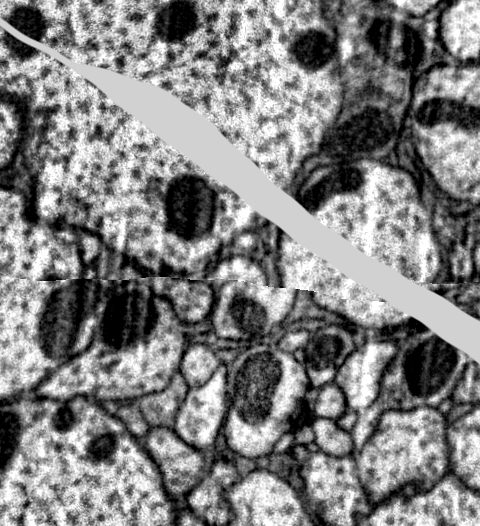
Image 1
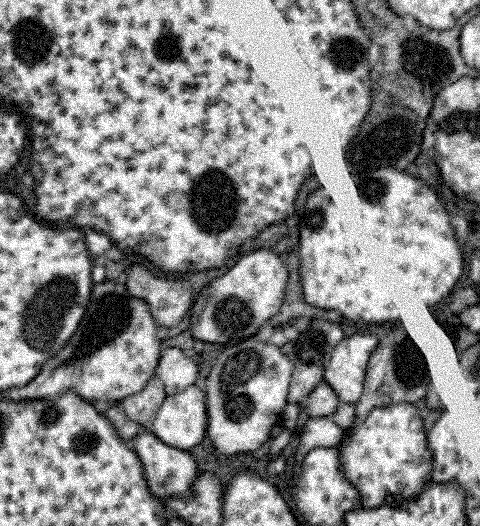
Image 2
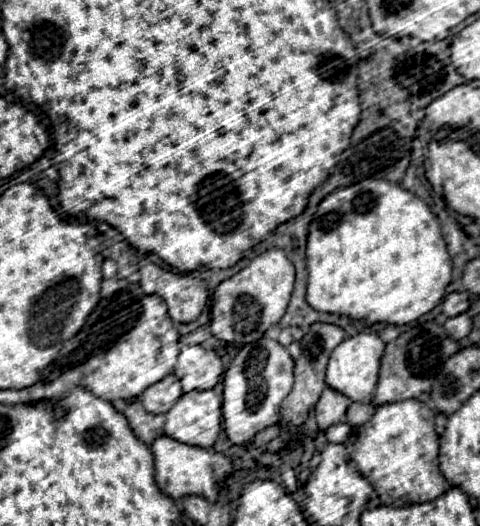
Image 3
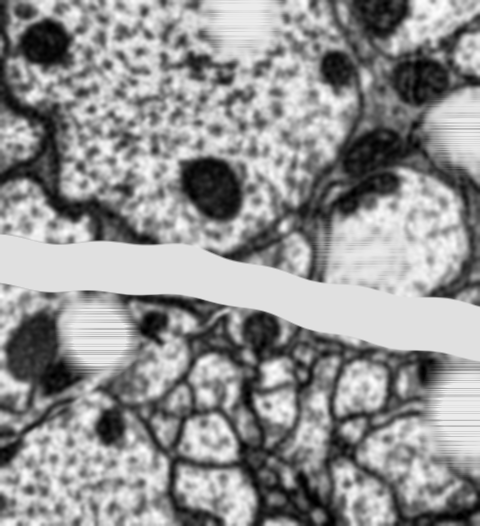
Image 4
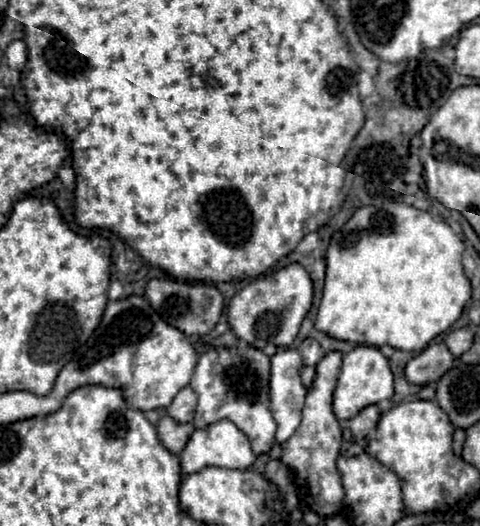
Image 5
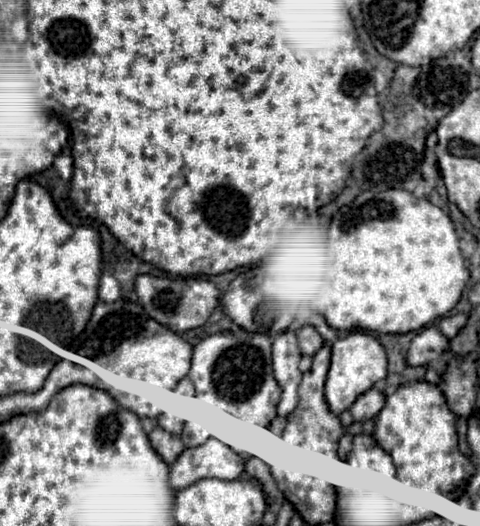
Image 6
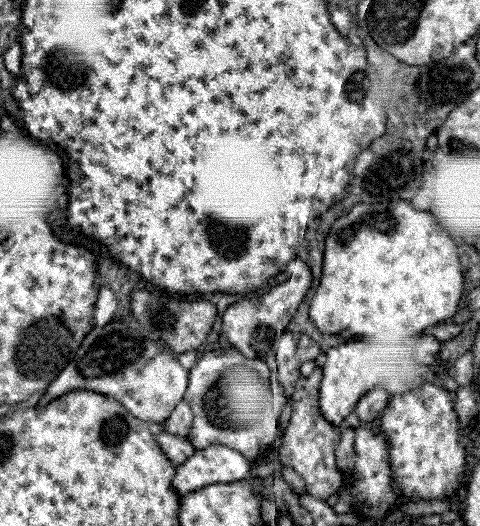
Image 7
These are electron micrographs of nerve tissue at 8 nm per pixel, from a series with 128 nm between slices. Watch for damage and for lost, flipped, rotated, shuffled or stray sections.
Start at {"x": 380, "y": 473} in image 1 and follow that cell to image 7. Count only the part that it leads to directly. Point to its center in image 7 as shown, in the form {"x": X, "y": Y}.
{"x": 424, "y": 435}

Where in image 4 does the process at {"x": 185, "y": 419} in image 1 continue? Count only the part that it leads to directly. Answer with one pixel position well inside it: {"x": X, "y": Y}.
{"x": 208, "y": 438}

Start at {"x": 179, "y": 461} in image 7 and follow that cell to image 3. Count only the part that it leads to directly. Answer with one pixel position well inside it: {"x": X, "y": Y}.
{"x": 148, "y": 427}

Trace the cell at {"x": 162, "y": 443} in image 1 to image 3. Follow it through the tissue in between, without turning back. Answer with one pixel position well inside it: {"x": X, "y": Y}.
{"x": 182, "y": 470}

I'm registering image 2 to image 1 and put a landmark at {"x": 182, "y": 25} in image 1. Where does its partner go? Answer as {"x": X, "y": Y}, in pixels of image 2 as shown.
{"x": 167, "y": 53}

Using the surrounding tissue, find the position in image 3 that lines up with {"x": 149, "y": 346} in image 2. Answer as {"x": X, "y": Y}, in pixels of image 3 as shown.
{"x": 165, "y": 338}

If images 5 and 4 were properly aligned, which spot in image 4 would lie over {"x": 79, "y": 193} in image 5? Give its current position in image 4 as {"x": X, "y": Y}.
{"x": 63, "y": 173}

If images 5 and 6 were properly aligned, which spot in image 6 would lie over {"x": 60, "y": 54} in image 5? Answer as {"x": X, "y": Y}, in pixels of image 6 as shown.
{"x": 57, "y": 31}

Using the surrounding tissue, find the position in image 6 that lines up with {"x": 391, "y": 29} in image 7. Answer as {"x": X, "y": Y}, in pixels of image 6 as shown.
{"x": 391, "y": 36}

